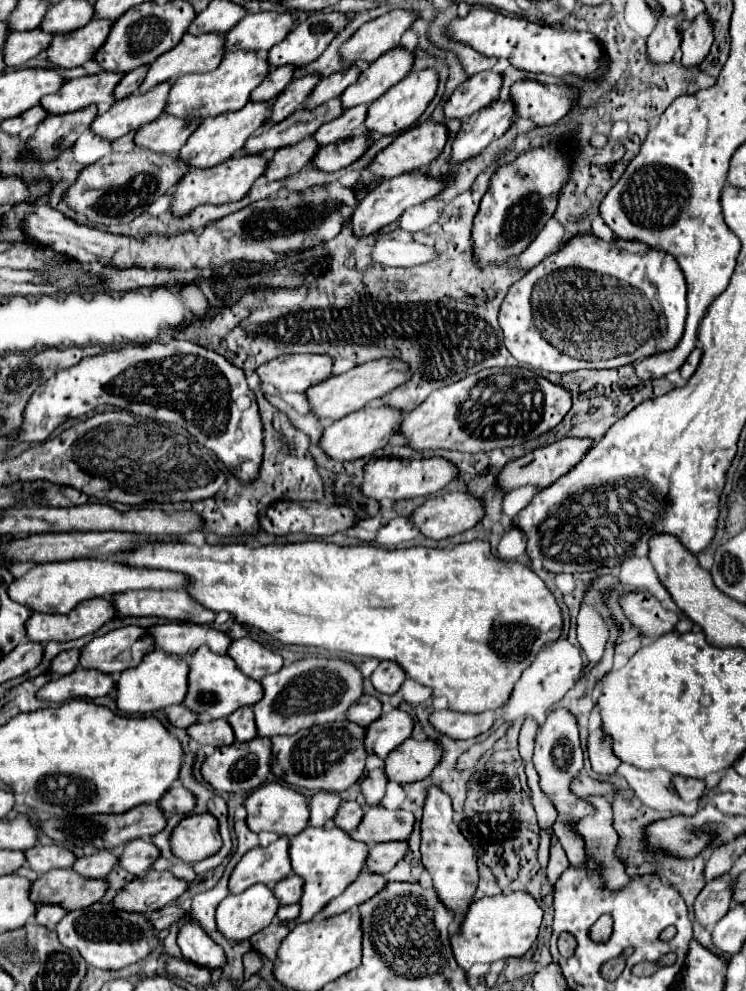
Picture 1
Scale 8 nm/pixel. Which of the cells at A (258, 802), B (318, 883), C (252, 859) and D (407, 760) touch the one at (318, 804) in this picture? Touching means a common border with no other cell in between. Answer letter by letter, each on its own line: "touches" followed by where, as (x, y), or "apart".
A: touches (309, 811)
B: touches (320, 826)
C: apart
D: apart

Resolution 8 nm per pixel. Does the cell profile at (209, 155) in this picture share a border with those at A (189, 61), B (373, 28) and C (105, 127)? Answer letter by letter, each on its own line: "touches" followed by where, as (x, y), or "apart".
A: apart
B: apart
C: apart

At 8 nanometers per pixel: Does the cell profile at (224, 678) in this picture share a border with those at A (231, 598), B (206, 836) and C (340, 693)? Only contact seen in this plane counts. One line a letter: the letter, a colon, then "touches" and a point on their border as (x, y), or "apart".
A: apart
B: apart
C: touches (263, 693)

